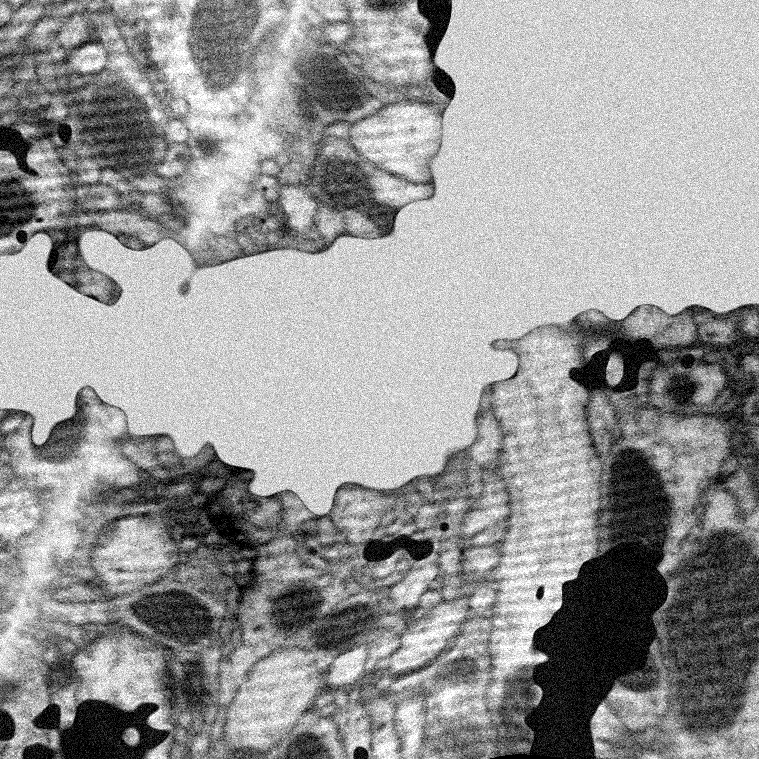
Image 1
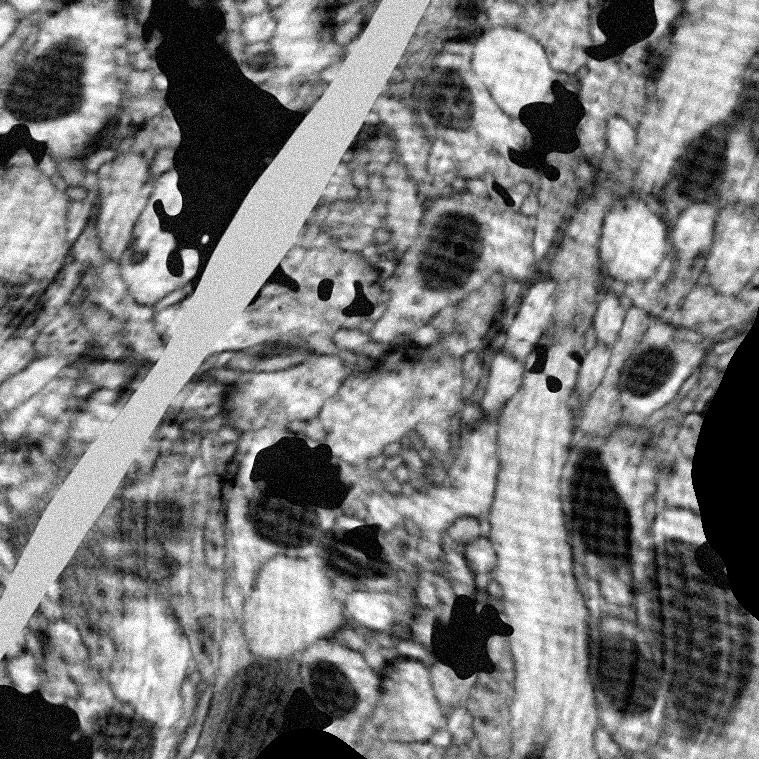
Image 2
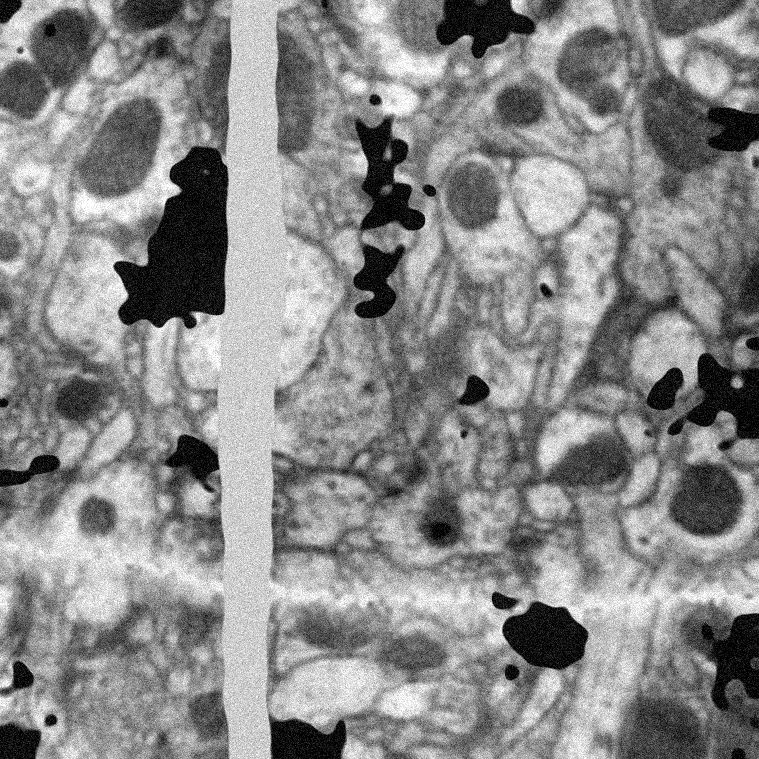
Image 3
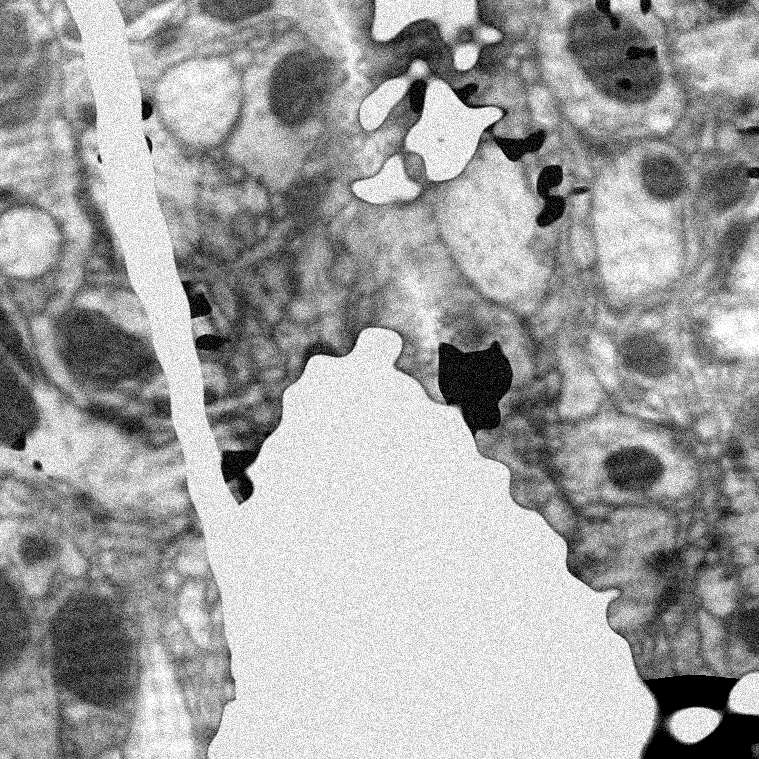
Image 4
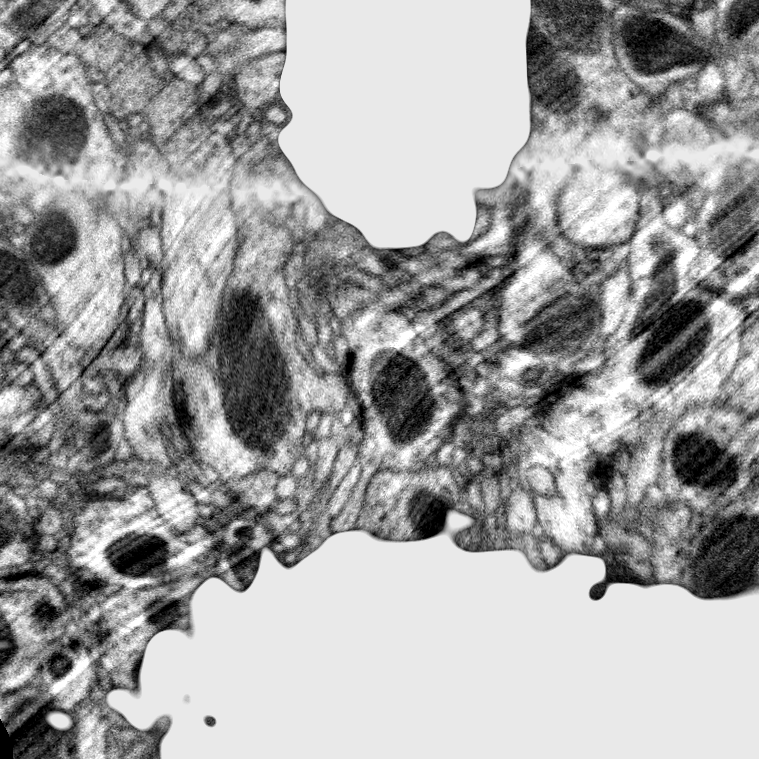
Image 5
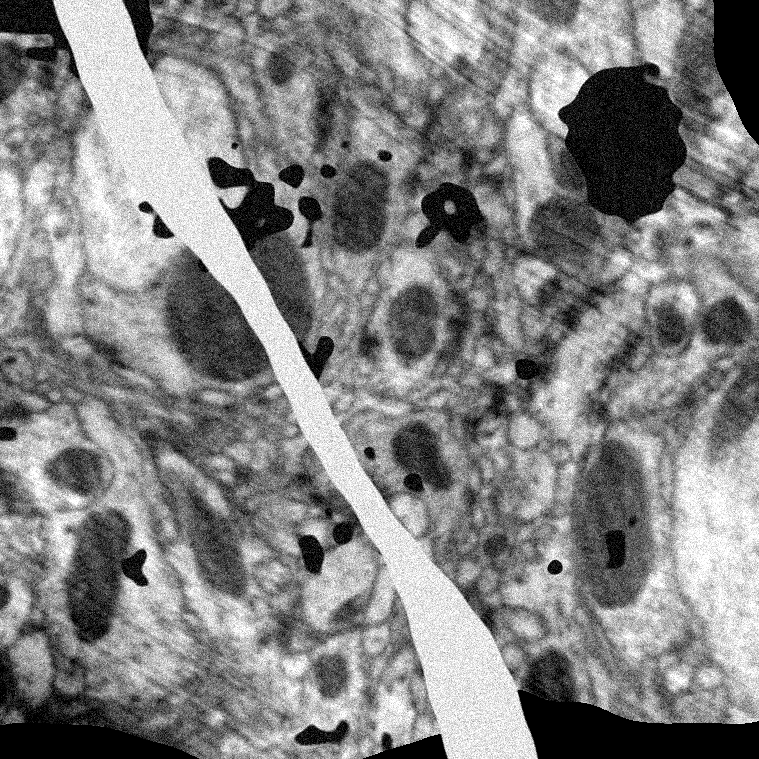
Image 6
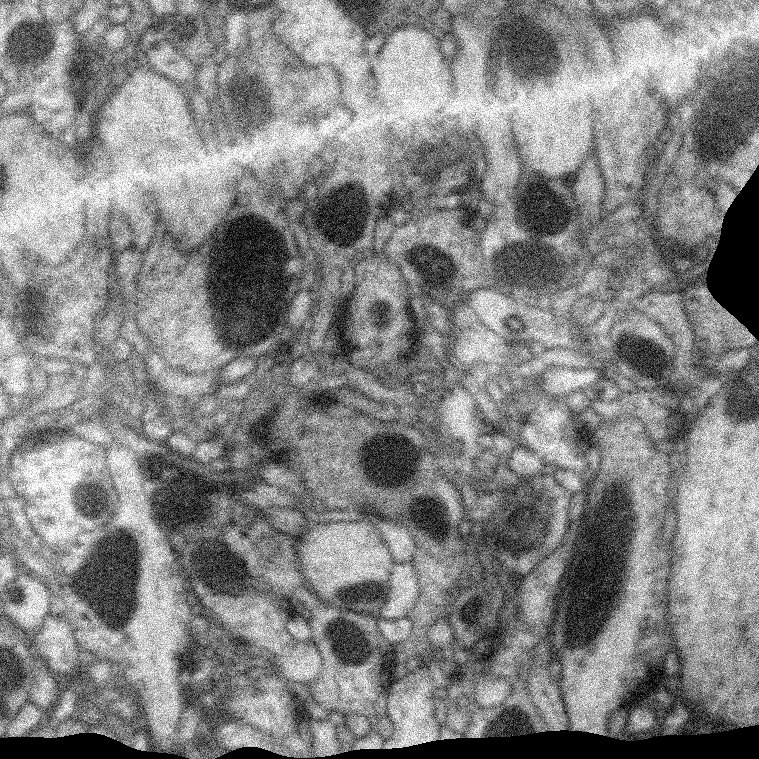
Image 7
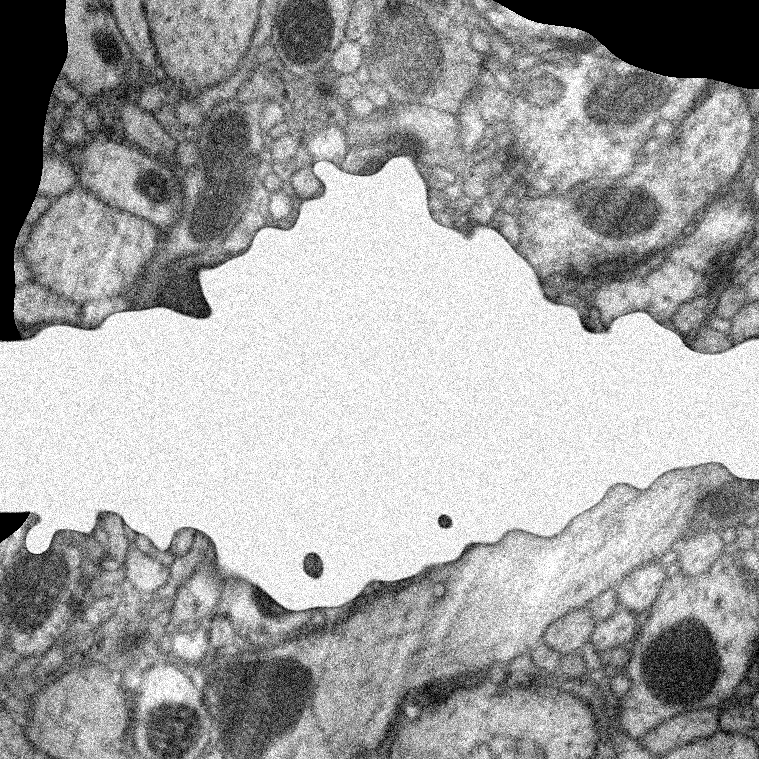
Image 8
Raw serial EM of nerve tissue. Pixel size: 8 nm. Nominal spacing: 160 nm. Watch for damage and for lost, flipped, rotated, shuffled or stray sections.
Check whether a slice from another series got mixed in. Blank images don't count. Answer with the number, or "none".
8

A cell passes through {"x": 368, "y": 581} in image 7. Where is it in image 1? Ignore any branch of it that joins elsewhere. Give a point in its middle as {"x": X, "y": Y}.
{"x": 284, "y": 685}

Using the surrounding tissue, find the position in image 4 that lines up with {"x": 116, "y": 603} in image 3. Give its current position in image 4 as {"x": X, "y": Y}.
{"x": 625, "y": 530}

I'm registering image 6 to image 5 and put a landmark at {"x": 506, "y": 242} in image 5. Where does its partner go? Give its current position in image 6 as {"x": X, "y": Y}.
{"x": 505, "y": 141}

